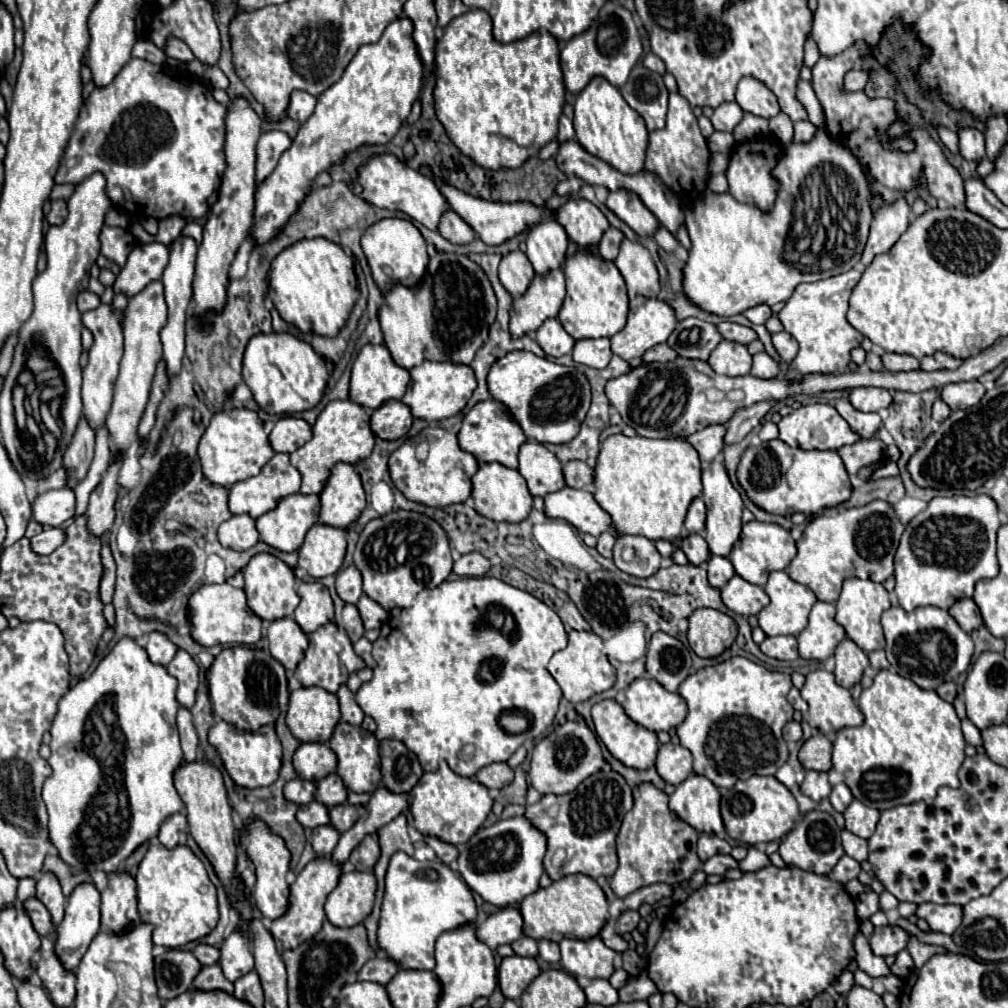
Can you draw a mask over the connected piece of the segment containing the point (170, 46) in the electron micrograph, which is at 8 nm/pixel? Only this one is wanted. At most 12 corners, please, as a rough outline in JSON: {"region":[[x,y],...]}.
{"region":[[171,37],[167,41],[167,57],[181,59],[185,63],[195,55],[181,39]]}

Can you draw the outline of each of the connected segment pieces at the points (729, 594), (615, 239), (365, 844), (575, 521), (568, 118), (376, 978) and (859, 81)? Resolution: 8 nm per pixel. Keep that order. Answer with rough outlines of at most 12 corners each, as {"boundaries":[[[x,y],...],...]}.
{"boundaries":[[[735,575],[723,603],[737,615],[757,615],[769,605],[763,587]],[[615,227],[605,231],[599,253],[613,261],[619,253],[623,233]],[[371,835],[353,849],[349,863],[369,871],[379,859],[379,845]],[[587,489],[545,495],[545,515],[595,537],[609,513]],[[565,105],[559,119],[561,143],[575,139],[573,107]],[[387,957],[361,967],[357,981],[387,985],[399,967]],[[851,69],[845,91],[861,91],[869,81],[869,69]]]}

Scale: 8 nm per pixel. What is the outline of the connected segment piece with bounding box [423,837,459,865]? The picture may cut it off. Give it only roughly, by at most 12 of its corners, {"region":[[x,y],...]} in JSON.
{"region":[[423,837],[437,857],[449,865],[457,861],[457,847],[435,837]]}

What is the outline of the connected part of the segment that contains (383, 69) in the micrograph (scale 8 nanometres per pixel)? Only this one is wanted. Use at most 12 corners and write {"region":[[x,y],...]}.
{"region":[[409,19],[359,47],[257,183],[255,245],[321,171],[389,143],[423,87]]}

